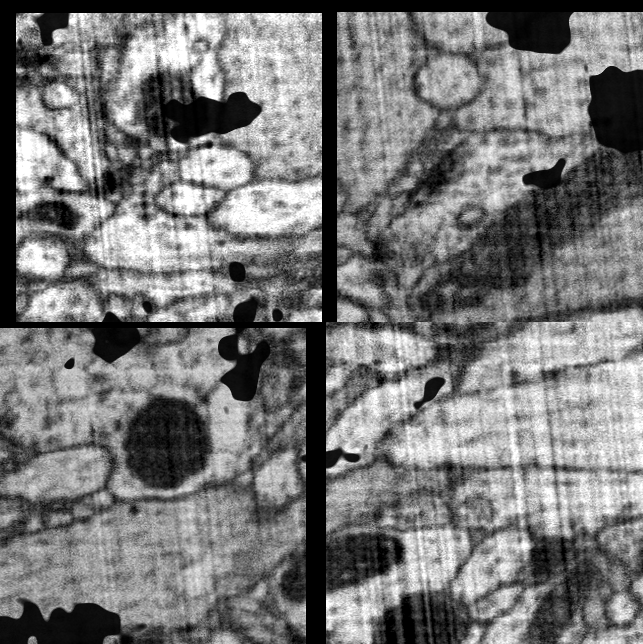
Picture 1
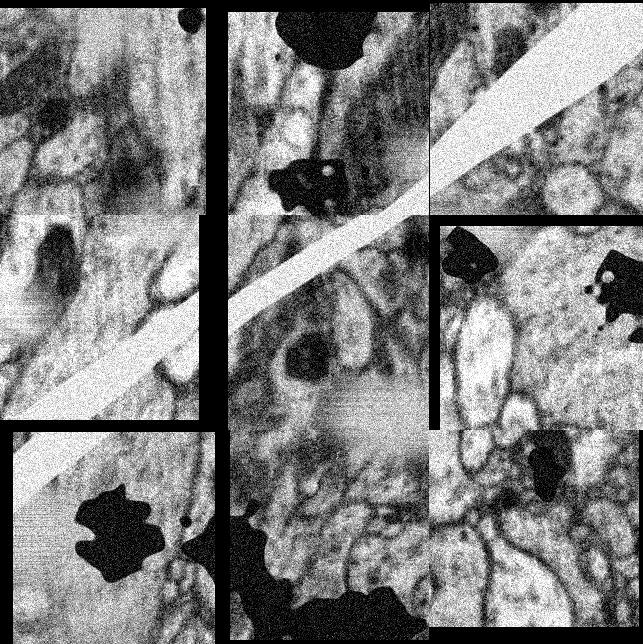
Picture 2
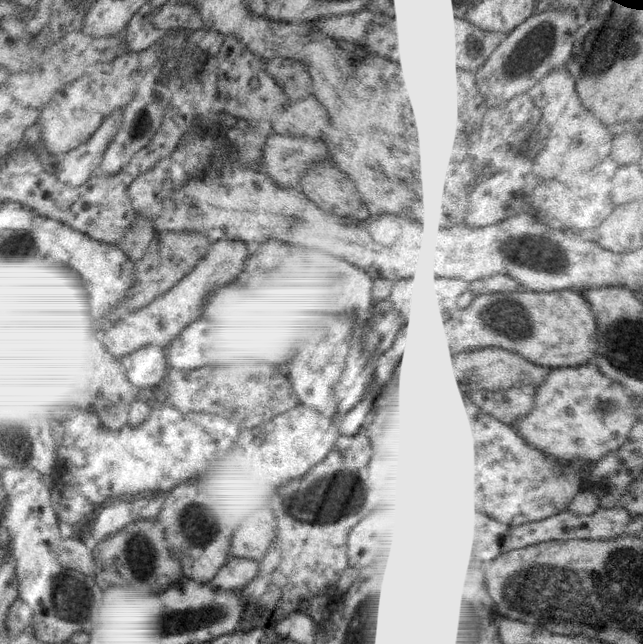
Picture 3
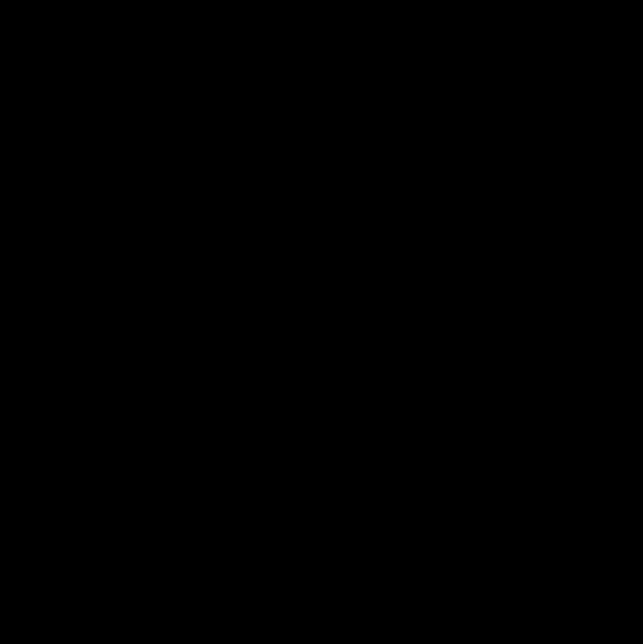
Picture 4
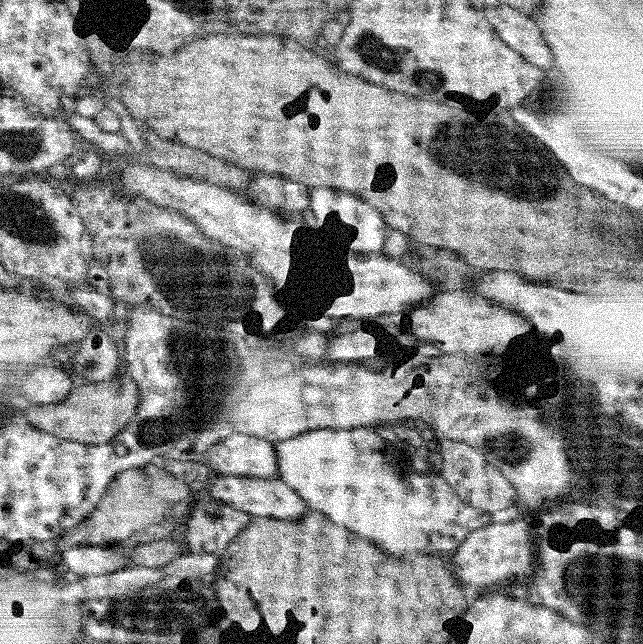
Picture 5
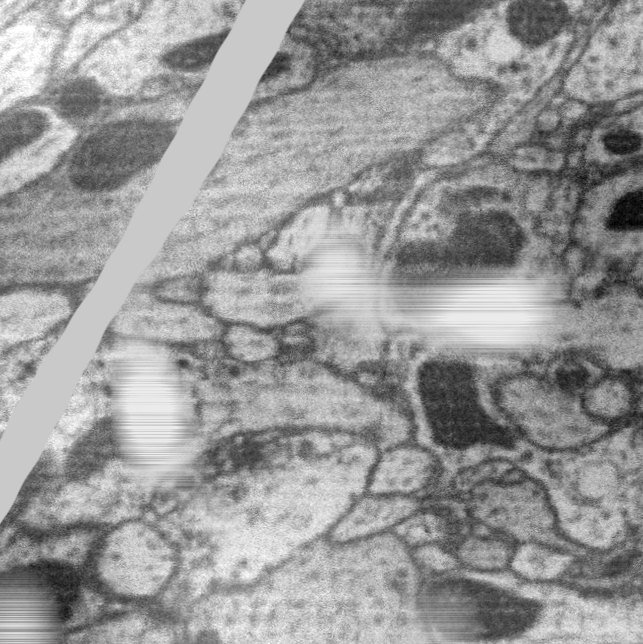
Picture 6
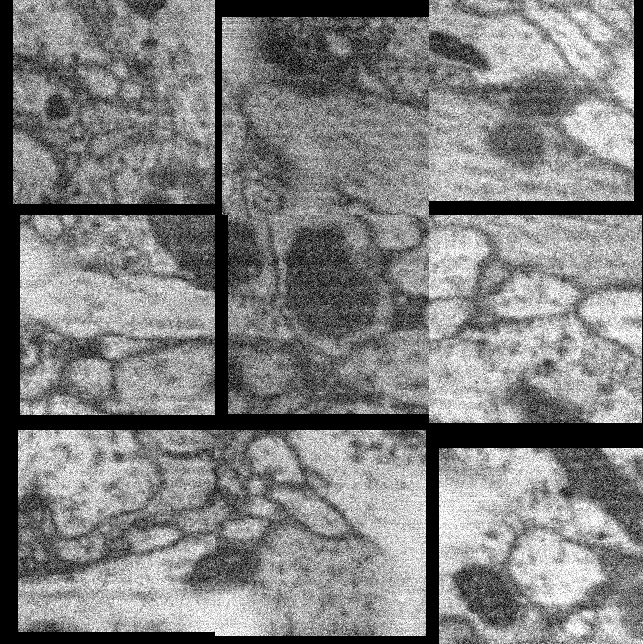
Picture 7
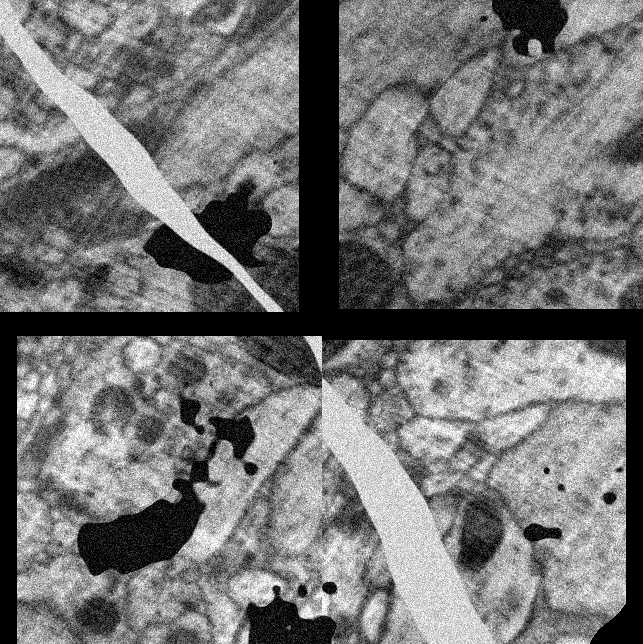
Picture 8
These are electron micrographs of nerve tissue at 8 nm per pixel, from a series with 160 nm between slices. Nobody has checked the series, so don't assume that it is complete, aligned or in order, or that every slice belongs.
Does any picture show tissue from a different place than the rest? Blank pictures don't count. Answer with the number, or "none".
3

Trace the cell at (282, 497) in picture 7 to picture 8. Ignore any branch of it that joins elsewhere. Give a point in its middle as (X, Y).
(498, 432)

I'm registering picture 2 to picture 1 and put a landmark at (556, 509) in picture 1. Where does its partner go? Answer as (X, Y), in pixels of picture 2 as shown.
(94, 106)

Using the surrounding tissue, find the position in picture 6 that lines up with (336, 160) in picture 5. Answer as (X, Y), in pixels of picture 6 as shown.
(321, 168)

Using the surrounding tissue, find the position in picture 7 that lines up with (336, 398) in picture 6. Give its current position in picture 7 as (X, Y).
(335, 374)

